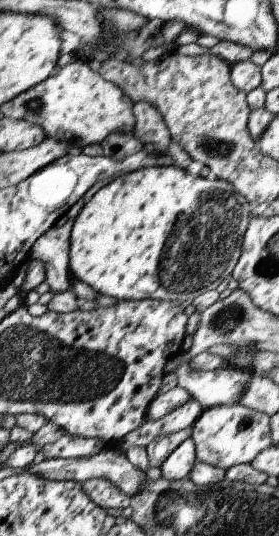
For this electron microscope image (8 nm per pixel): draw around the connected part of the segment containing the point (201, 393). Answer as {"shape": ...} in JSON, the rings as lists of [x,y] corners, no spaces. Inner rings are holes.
{"shape":[[[181,353],[178,358],[179,367],[174,371],[177,386],[187,389],[203,410],[239,403],[252,378],[249,372],[228,365],[211,371],[197,371],[189,367],[189,357]]]}

